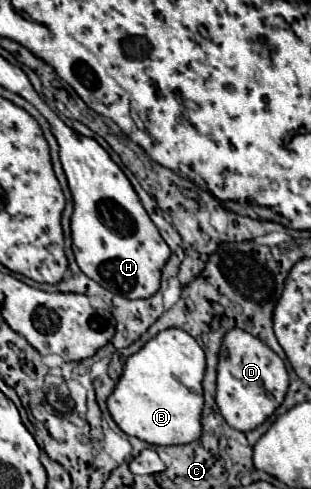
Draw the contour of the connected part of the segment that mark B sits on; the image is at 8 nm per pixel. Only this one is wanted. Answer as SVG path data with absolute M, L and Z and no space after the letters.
M160 331L136 355L128 357L124 373L106 401L108 411L126 435L138 437L150 445L192 443L200 437L204 369L204 351L186 331Z

